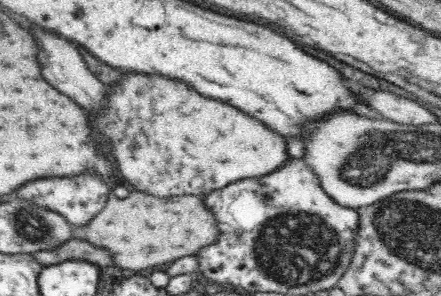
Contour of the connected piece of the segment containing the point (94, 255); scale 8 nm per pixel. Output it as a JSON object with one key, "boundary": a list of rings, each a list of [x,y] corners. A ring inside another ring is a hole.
{"boundary":[[[70,238],[55,250],[39,251],[30,255],[34,261],[38,261],[44,267],[57,265],[70,259],[82,259],[82,261],[88,261],[95,265],[112,266],[108,250],[102,250],[88,242],[74,240],[74,238]]]}

